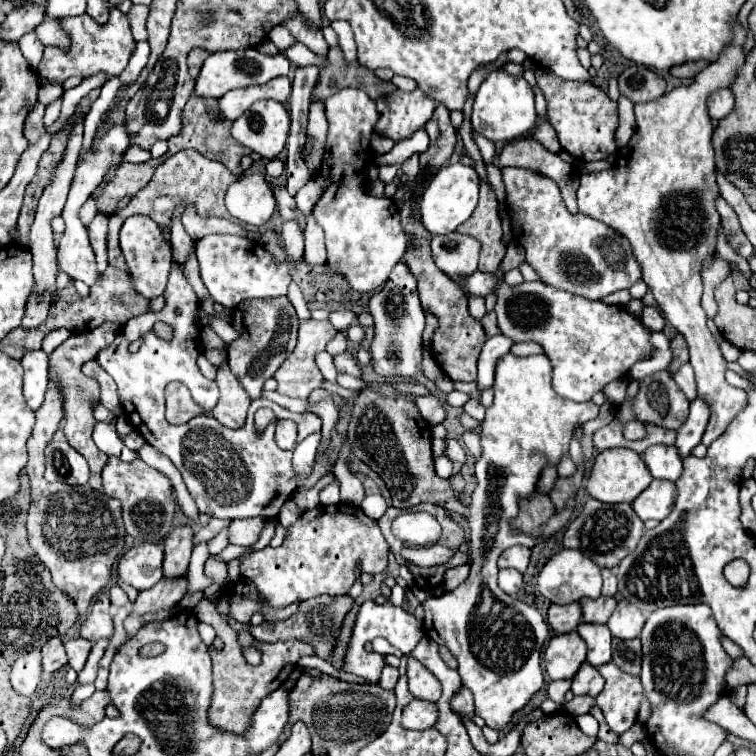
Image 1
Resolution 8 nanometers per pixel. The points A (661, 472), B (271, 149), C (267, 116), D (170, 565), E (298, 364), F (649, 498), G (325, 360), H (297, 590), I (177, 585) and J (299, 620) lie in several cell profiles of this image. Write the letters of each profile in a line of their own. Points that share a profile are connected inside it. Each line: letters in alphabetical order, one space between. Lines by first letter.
A
B C
D
E
F
G
H
I
J

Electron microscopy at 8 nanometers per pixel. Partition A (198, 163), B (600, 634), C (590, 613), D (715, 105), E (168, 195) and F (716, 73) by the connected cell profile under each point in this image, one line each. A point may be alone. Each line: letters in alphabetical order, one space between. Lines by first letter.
A E
B
C
D
F

